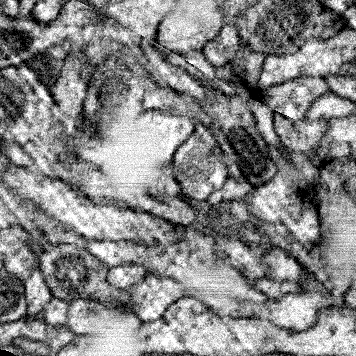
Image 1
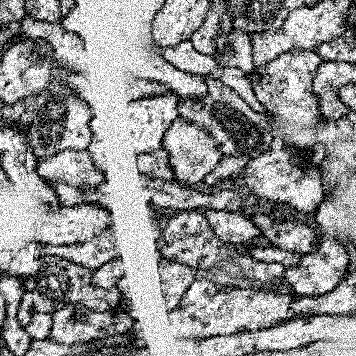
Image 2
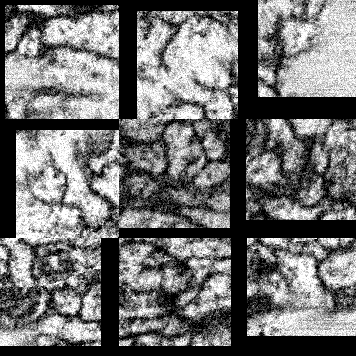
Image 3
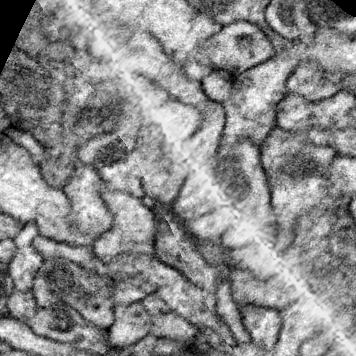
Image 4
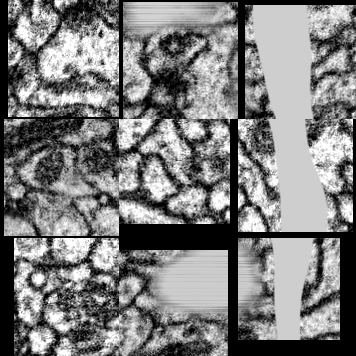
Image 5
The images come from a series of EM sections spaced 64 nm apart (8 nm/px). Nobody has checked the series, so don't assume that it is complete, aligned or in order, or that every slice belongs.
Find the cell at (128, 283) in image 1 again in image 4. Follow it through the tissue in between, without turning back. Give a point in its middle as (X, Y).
(127, 292)

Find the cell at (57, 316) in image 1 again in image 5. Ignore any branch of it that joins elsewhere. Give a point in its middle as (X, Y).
(42, 340)

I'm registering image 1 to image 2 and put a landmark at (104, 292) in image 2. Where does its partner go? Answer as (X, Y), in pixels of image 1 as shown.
(118, 289)

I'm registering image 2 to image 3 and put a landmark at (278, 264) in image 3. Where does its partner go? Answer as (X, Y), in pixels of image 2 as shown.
(245, 277)

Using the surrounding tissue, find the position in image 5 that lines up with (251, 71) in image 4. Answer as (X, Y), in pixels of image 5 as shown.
(191, 68)

